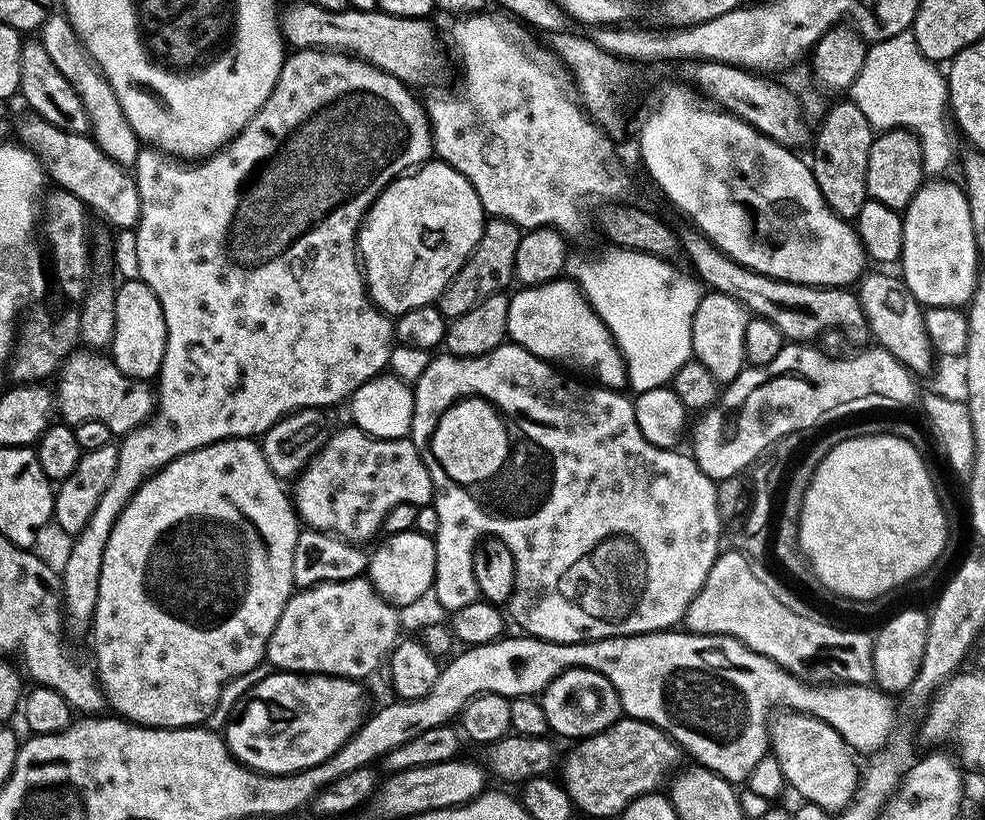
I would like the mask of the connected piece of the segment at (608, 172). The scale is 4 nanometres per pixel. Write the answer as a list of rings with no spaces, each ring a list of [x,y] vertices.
[[[488,11],[473,12],[469,16],[462,16],[451,21],[452,29],[448,32],[448,40],[452,43],[457,58],[460,59],[461,70],[464,71],[460,76],[460,89],[457,92],[432,92],[428,97],[423,97],[422,103],[425,112],[428,113],[428,123],[432,126],[432,146],[435,155],[443,163],[458,170],[458,174],[462,174],[470,182],[470,186],[474,186],[474,194],[478,194],[478,202],[482,202],[484,211],[489,217],[497,216],[514,222],[521,230],[556,228],[566,238],[580,236],[588,228],[590,204],[620,202],[625,199],[623,196],[628,192],[628,176],[620,165],[619,158],[616,157],[616,148],[612,145],[613,137],[585,112],[581,107],[581,101],[574,98],[572,92],[568,93],[563,78],[551,68],[552,60],[554,62],[553,55],[546,50],[543,53],[532,43],[530,37],[520,37],[521,25],[515,19],[504,14],[495,16],[494,13]]]

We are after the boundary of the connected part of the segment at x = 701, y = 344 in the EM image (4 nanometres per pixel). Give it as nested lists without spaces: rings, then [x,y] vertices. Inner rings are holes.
[[[709,291],[698,302],[694,312],[692,330],[692,355],[696,361],[710,370],[720,386],[727,386],[746,367],[744,347],[746,326],[750,314],[734,298],[721,292]]]

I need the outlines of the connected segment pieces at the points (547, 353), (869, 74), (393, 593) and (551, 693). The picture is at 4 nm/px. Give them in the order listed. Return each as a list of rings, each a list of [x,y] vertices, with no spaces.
[[[561,278],[545,284],[524,286],[519,290],[521,292],[513,291],[510,296],[508,340],[511,343],[530,350],[530,354],[569,373],[579,374],[601,388],[620,390],[627,385],[628,371],[622,354],[602,318],[598,318],[580,291],[579,284]]]
[[[909,30],[875,41],[850,89],[852,103],[866,114],[866,122],[877,133],[904,128],[916,135],[922,146],[924,171],[932,178],[943,177],[952,164],[952,136],[948,133],[950,120],[946,115],[950,108],[948,82],[945,73],[936,68],[939,67],[918,50],[918,42]]]
[[[416,529],[389,533],[375,551],[372,550],[366,569],[367,579],[389,603],[403,607],[418,601],[433,589],[436,578],[436,544],[431,536]]]
[[[570,668],[559,673],[540,696],[549,729],[571,740],[581,740],[609,727],[622,711],[615,688],[604,675],[586,668]]]

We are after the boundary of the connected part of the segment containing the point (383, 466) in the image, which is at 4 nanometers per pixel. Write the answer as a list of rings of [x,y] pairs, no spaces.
[[[347,426],[348,428],[340,428],[331,433],[326,442],[326,446],[319,454],[307,466],[304,467],[304,471],[296,477],[294,481],[294,507],[296,509],[296,515],[301,521],[309,528],[316,528],[320,532],[328,532],[331,536],[340,536],[344,540],[350,541],[352,544],[359,544],[361,546],[367,545],[367,540],[372,540],[376,535],[381,535],[384,527],[384,519],[386,514],[390,514],[390,510],[394,510],[394,506],[399,504],[414,504],[417,506],[428,506],[433,503],[434,493],[432,491],[432,479],[430,474],[426,470],[426,466],[422,462],[420,457],[420,451],[412,445],[411,439],[405,438],[402,440],[379,440],[376,436],[366,434],[358,427]]]

